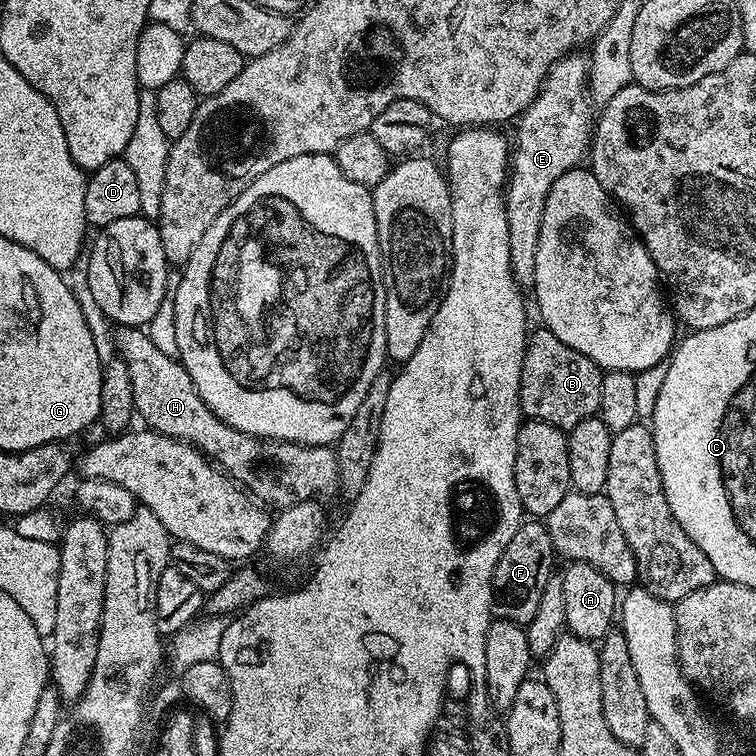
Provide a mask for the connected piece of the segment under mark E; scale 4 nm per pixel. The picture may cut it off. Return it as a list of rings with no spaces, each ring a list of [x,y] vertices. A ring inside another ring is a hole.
[[[573,54],[563,56],[548,72],[542,82],[540,93],[530,102],[530,106],[518,118],[516,140],[514,136],[514,157],[510,162],[510,175],[504,189],[504,205],[506,206],[506,226],[510,229],[510,266],[521,289],[535,289],[534,265],[538,262],[538,234],[542,230],[542,210],[546,208],[546,194],[550,194],[550,186],[562,178],[572,168],[581,167],[580,160],[589,155],[590,141],[594,131],[594,101],[588,90],[587,55]]]

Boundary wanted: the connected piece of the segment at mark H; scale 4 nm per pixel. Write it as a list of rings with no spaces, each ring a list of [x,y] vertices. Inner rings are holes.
[[[120,326],[115,331],[115,355],[126,362],[135,415],[139,419],[141,416],[151,431],[195,444],[209,461],[215,462],[233,480],[243,485],[259,503],[273,509],[283,510],[300,500],[337,495],[340,478],[336,473],[336,453],[331,447],[265,440],[231,428],[212,413],[206,402],[202,402],[190,374],[179,359],[162,354],[162,350],[150,342],[143,327]]]

